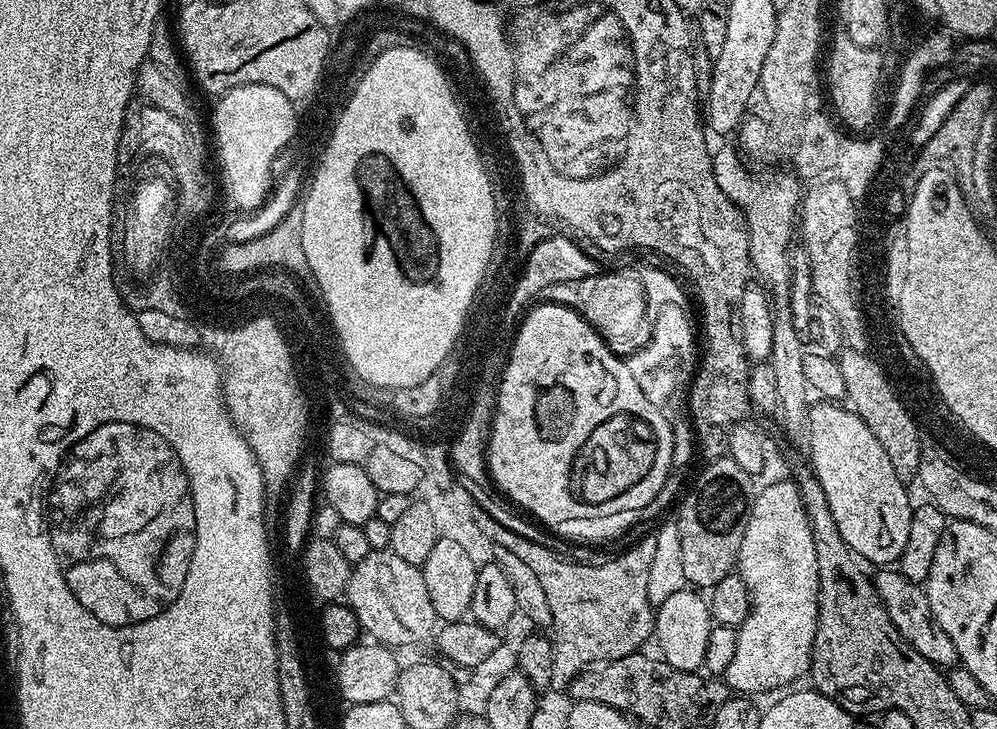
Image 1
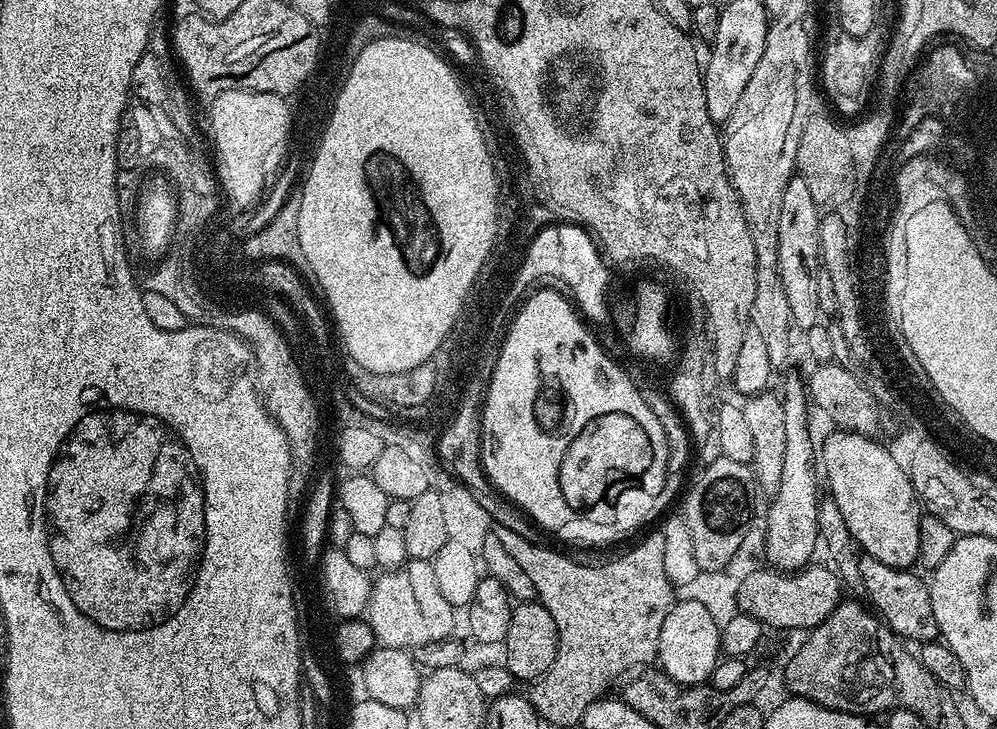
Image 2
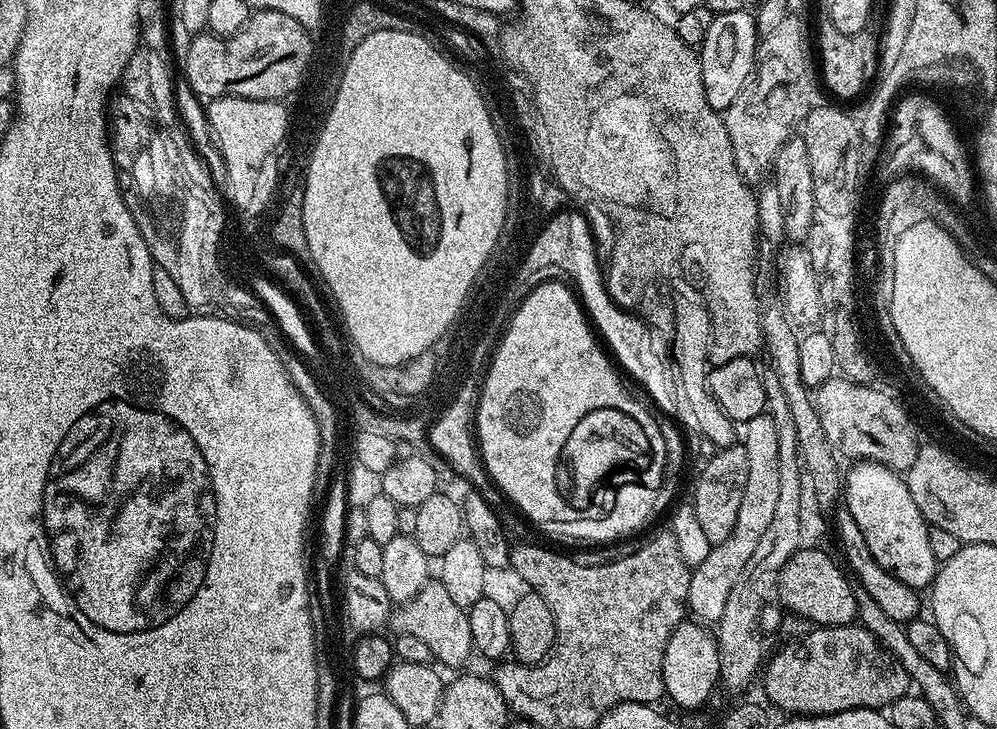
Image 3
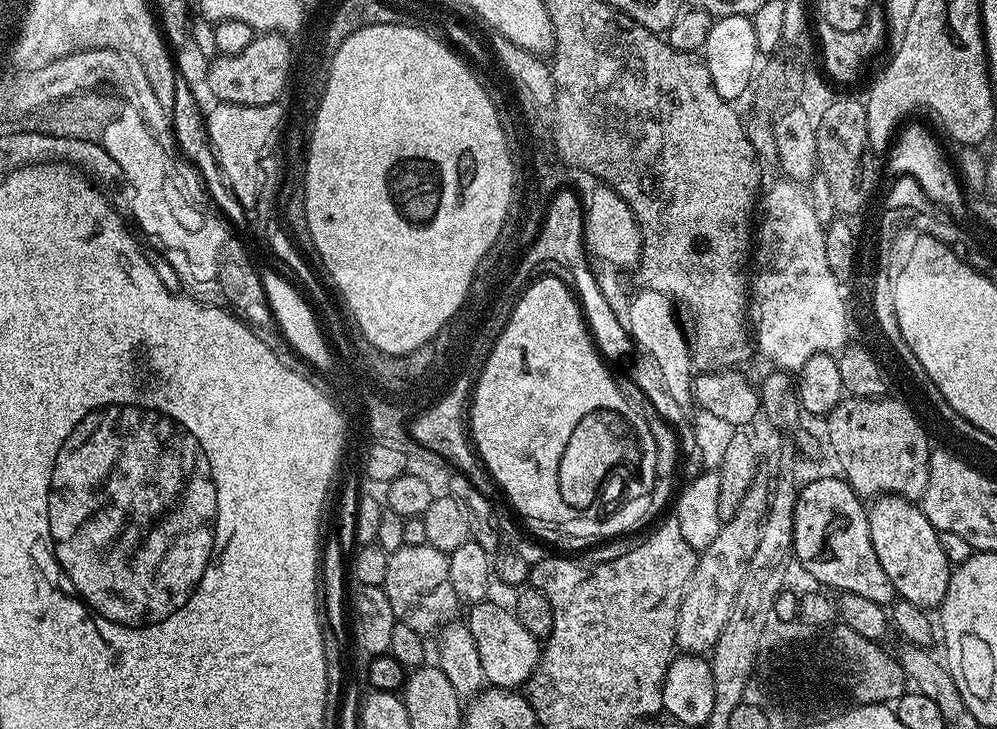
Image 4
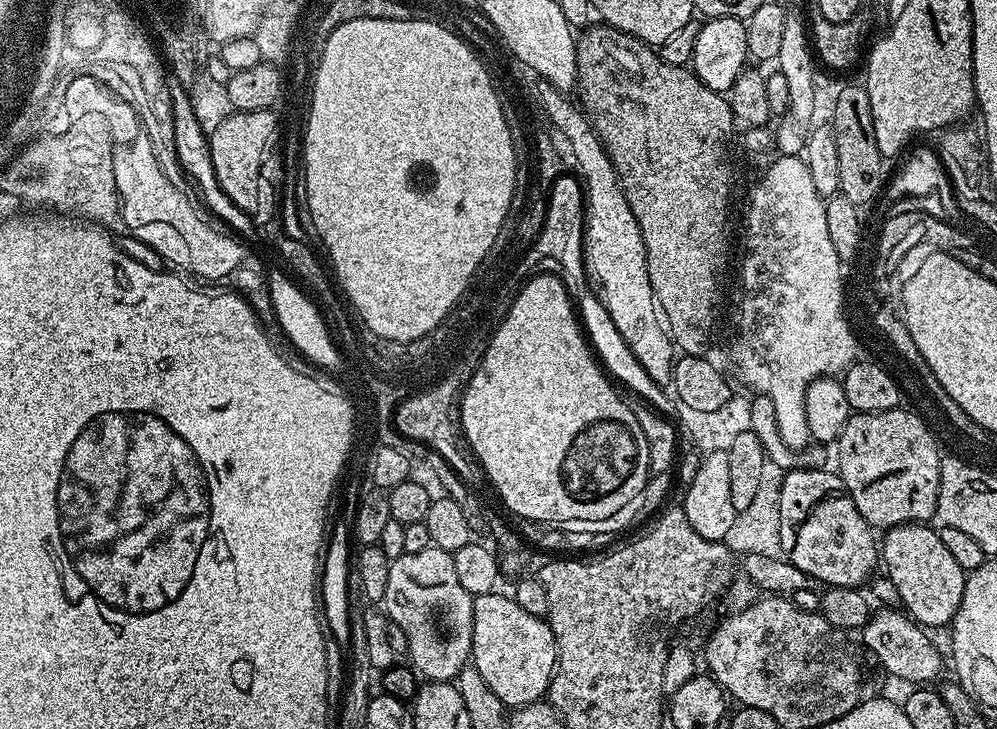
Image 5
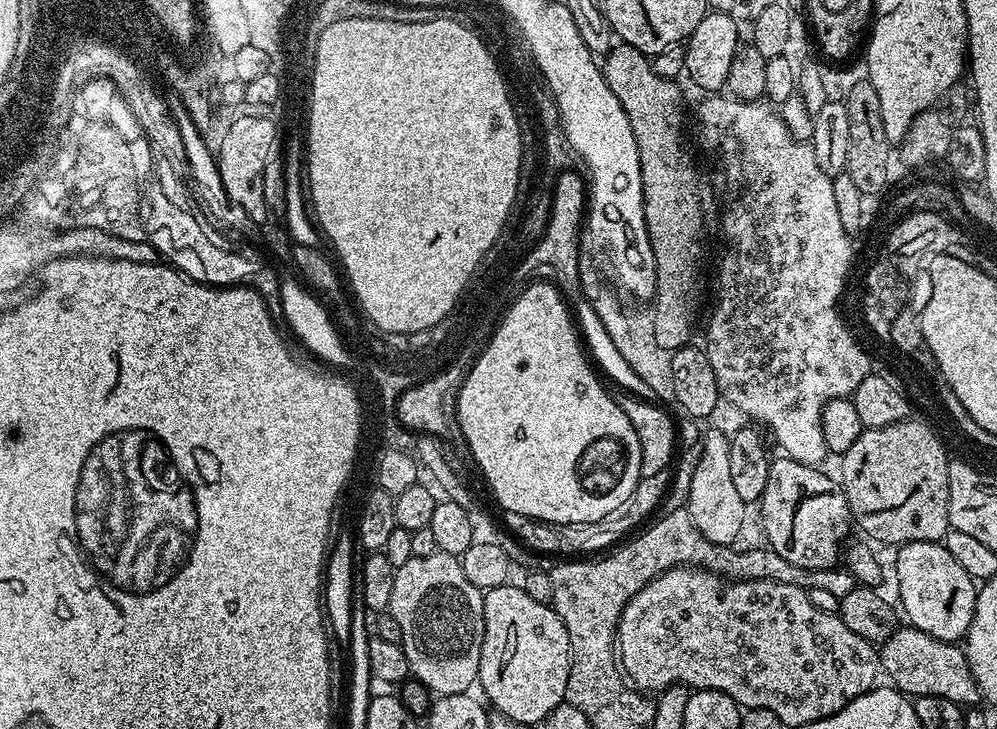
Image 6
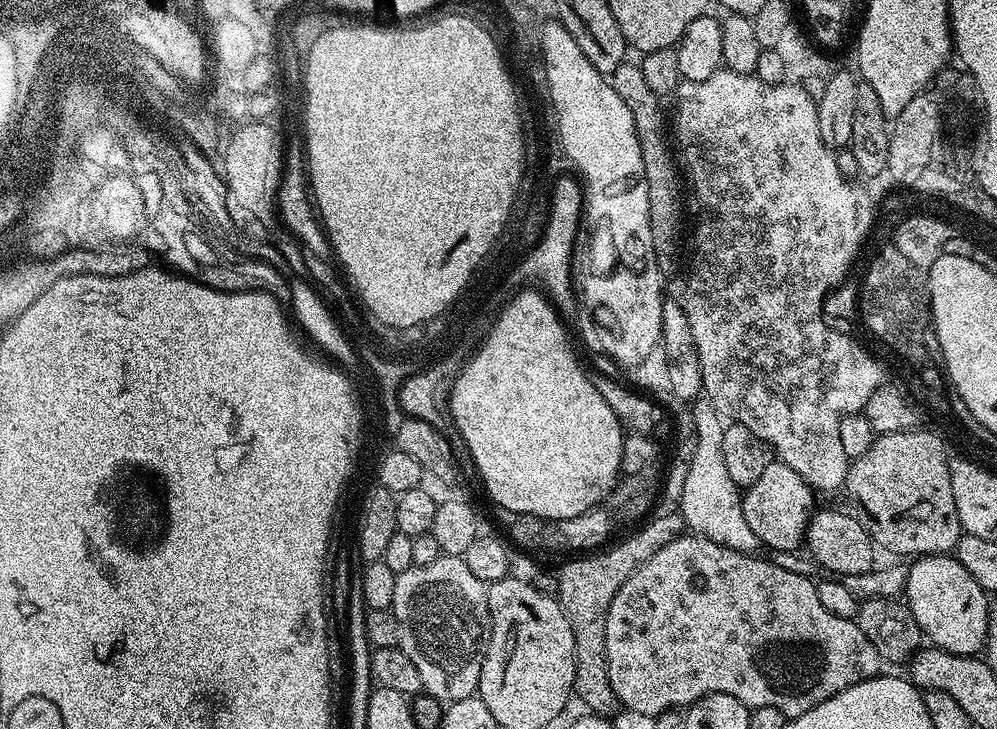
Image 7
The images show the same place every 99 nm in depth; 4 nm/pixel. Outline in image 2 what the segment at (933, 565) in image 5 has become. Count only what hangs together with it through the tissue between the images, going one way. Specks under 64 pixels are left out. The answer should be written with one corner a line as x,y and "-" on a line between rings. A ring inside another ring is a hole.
832,430
824,448
822,444
822,476
828,479
830,499
842,510
853,541
867,555
891,568
911,569
919,561
922,508
909,491
908,476
879,439

